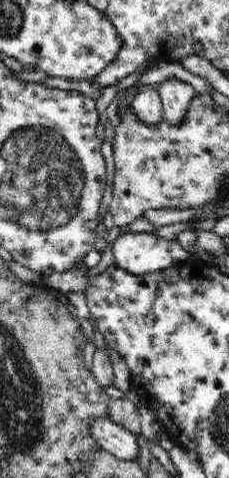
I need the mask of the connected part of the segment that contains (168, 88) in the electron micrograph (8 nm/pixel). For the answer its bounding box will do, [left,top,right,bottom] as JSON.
[157,76,195,123]

